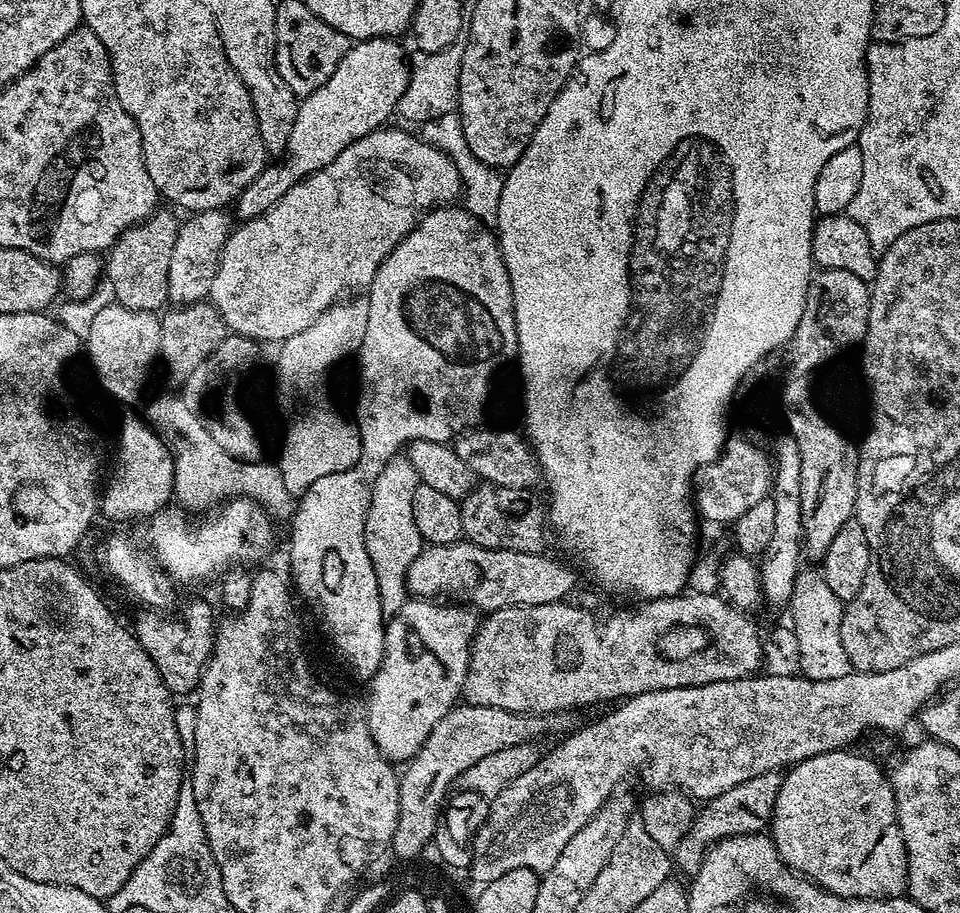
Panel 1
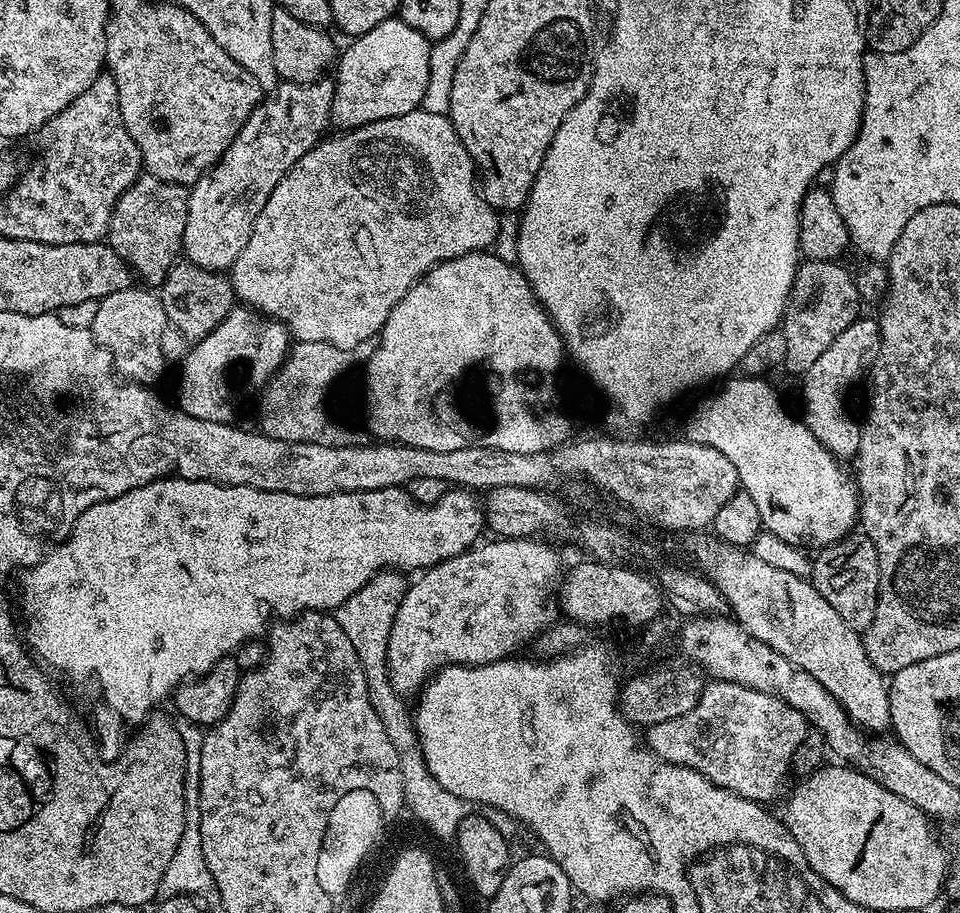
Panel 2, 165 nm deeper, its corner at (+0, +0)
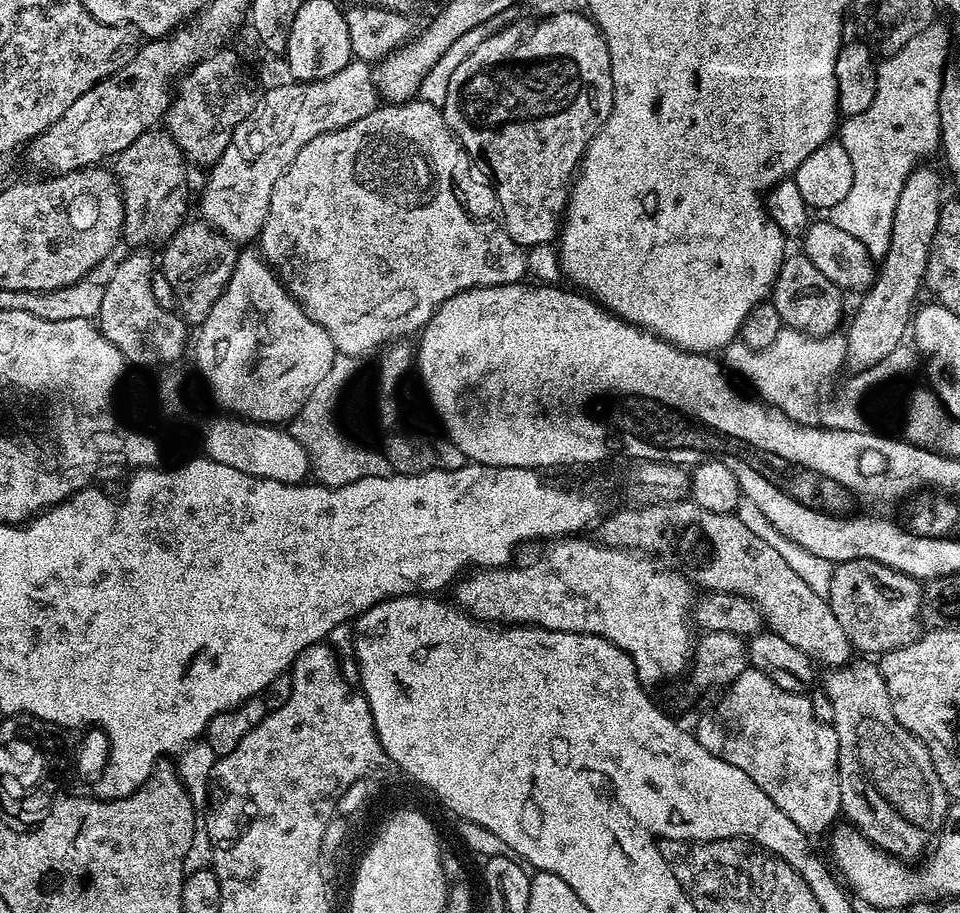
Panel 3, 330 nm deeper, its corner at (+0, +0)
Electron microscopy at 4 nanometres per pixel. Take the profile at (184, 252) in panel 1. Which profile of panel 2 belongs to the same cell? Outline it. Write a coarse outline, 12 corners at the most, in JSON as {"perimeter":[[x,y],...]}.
{"perimeter":[[280,82],[191,185],[187,263],[227,273],[335,83]]}

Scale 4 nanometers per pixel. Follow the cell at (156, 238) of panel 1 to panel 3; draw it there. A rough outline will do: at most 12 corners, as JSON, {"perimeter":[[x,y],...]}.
{"perimeter":[[167,131],[114,157],[123,243],[165,242],[186,222],[188,168]]}

